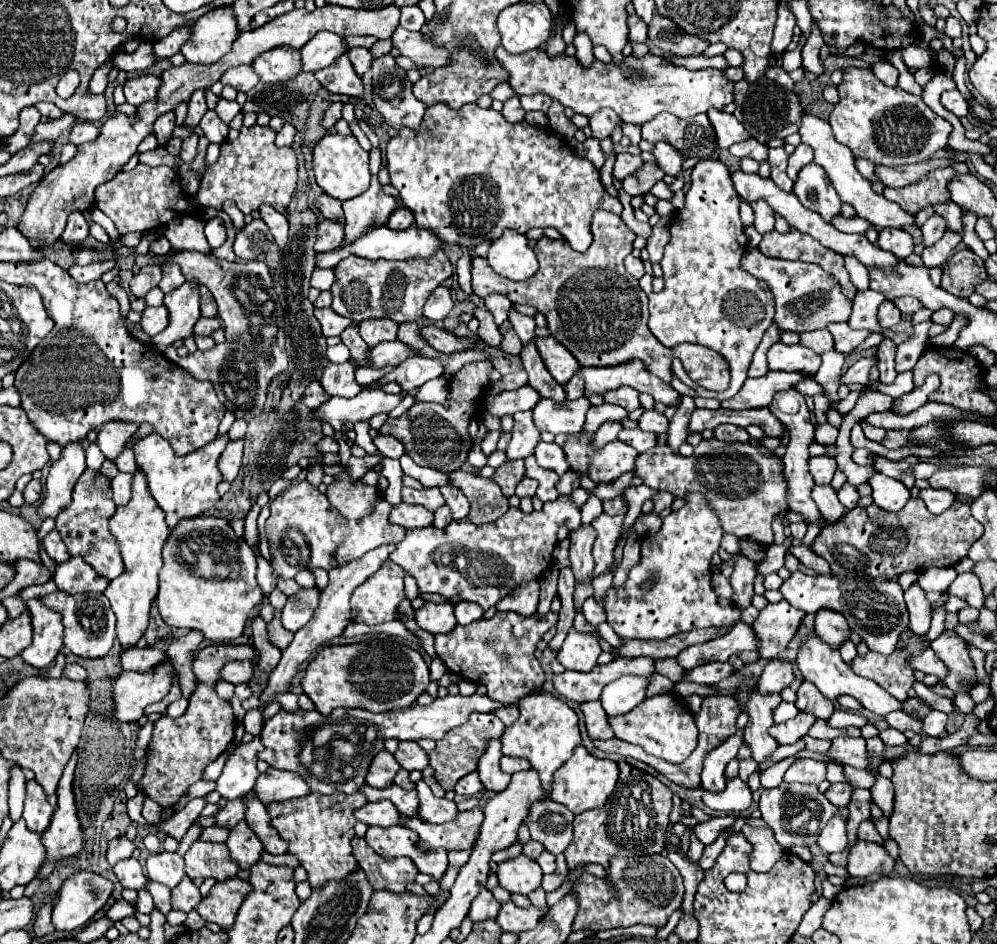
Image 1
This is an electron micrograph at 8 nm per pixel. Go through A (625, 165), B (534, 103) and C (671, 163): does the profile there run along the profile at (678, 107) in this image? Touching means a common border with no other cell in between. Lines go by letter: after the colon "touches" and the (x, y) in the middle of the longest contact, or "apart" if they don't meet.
A: apart
B: touches (537, 93)
C: apart

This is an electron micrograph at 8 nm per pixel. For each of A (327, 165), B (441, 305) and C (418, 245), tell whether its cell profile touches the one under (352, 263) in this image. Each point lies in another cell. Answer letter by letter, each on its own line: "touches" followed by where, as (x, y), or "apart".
A: apart
B: touches (426, 299)
C: touches (385, 259)

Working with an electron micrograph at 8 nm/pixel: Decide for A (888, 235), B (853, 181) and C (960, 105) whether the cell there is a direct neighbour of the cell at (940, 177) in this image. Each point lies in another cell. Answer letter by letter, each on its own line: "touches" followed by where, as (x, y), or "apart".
A: apart
B: touches (898, 204)
C: apart

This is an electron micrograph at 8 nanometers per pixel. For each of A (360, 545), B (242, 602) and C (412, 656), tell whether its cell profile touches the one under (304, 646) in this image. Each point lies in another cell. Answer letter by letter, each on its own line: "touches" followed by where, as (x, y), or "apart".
A: touches (362, 555)
B: apart
C: touches (317, 651)

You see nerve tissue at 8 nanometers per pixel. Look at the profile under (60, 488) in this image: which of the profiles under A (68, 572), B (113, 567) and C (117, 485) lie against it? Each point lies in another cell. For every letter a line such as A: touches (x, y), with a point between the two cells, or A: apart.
A: apart
B: touches (71, 493)
C: apart

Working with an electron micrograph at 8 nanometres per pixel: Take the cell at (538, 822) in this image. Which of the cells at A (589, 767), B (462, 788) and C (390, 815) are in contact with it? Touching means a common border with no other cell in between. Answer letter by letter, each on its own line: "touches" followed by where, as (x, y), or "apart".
A: touches (563, 804)
B: apart
C: apart

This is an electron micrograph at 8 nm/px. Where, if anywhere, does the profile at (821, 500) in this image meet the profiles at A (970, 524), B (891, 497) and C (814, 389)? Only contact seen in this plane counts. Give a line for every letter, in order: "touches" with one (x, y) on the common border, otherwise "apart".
A: touches (837, 519)
B: apart
C: apart

